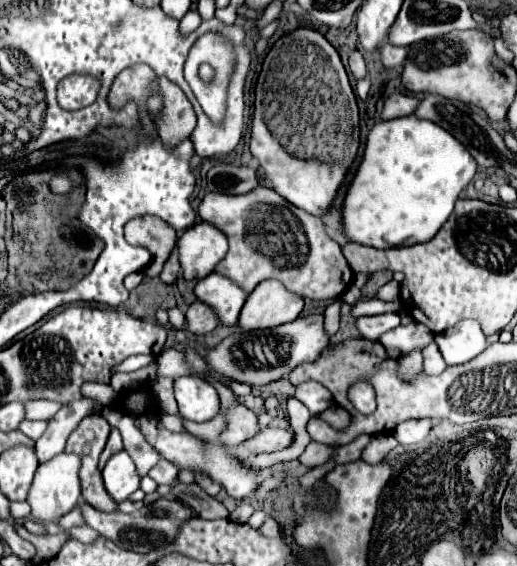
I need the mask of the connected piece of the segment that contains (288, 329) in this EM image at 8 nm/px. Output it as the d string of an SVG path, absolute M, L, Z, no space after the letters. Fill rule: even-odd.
M311 314L307 318L297 318L279 328L235 332L229 338L225 338L217 348L213 348L207 360L221 378L255 386L289 376L289 370L303 362L313 362L323 352L323 348L329 345L323 314Z

